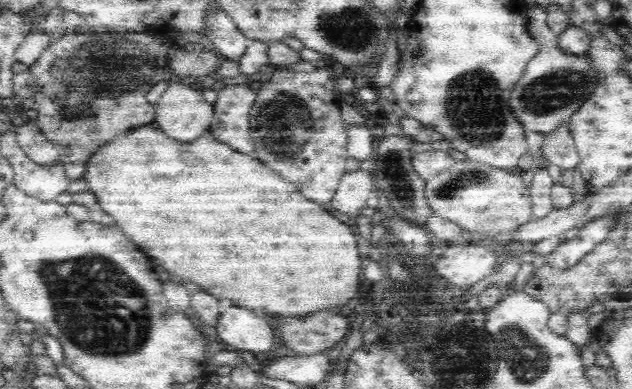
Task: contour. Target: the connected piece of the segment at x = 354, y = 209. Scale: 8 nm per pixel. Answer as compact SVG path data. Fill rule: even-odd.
M352 171L340 181L340 187L332 199L332 207L346 217L360 217L362 209L368 207L370 191L376 189L372 173L368 171Z

